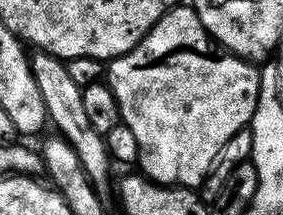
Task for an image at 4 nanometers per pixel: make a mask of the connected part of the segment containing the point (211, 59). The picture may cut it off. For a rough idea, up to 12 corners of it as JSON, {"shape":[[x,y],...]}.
{"shape":[[171,17],[105,81],[138,169],[198,188],[260,67]]}

